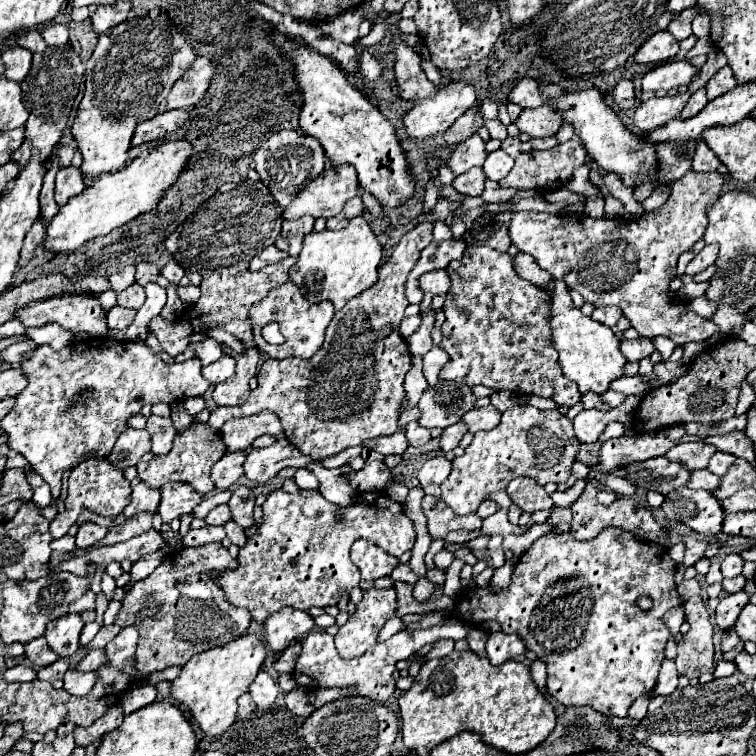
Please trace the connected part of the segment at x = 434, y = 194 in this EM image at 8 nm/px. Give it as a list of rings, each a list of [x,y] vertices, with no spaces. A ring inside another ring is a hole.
[[[428,182],[426,184],[426,196],[424,196],[424,214],[430,214],[432,212],[432,208],[436,206],[436,202],[438,202],[438,190],[436,190],[436,186],[432,184],[432,182]]]

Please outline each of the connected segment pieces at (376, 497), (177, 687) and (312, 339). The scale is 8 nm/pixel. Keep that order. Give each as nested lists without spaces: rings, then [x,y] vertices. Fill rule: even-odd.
[[[284,490],[270,492],[264,502],[264,518],[262,526],[254,536],[248,538],[246,546],[240,548],[238,568],[236,570],[222,570],[222,572],[208,572],[212,578],[218,580],[218,586],[224,590],[226,600],[232,606],[248,608],[256,622],[264,622],[270,614],[278,612],[284,606],[292,606],[298,610],[308,610],[312,606],[330,606],[338,604],[342,594],[350,594],[352,588],[360,582],[360,572],[356,564],[350,560],[350,546],[358,538],[366,538],[376,542],[382,550],[392,556],[402,556],[404,552],[414,548],[416,532],[414,522],[404,514],[402,504],[390,500],[386,494],[372,494],[372,498],[358,498],[356,504],[348,508],[340,508],[328,500],[320,492],[304,490],[302,494],[288,494]],[[336,510],[344,514],[344,522],[336,520]]]
[[[244,634],[236,640],[200,652],[182,666],[180,676],[172,682],[172,696],[186,708],[190,708],[194,720],[200,724],[206,736],[220,736],[226,732],[234,720],[238,704],[236,700],[248,692],[248,686],[256,678],[260,666],[266,660],[266,642],[256,634]]]
[[[286,282],[282,286],[276,286],[268,292],[268,296],[256,304],[252,304],[250,312],[248,312],[248,320],[252,326],[252,334],[254,334],[254,342],[260,350],[264,350],[270,358],[288,358],[288,356],[298,356],[298,358],[310,358],[316,350],[320,350],[322,342],[324,342],[324,332],[330,324],[334,316],[334,306],[332,302],[324,300],[320,304],[310,304],[302,294],[300,288],[296,288],[296,284]],[[268,322],[278,322],[280,324],[280,332],[286,338],[286,342],[282,346],[272,346],[262,338],[262,328]]]

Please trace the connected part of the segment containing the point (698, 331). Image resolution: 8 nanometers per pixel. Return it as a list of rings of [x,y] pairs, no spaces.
[[[688,170],[680,180],[672,184],[672,192],[664,206],[654,212],[646,212],[636,220],[622,220],[622,218],[590,218],[586,214],[546,214],[546,212],[514,212],[510,222],[510,238],[512,244],[520,250],[530,254],[538,266],[552,274],[552,278],[566,282],[570,290],[576,290],[584,296],[586,302],[594,306],[620,306],[624,316],[630,324],[638,330],[640,336],[656,338],[668,336],[676,344],[688,342],[702,342],[708,340],[718,326],[710,320],[700,318],[692,312],[684,302],[674,302],[668,296],[670,280],[676,276],[676,262],[678,256],[690,250],[706,230],[706,208],[720,196],[722,190],[722,176],[718,172],[700,174]]]

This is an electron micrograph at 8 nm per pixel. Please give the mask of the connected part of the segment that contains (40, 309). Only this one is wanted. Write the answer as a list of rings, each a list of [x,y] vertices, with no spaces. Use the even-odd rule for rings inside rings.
[[[62,296],[32,302],[20,308],[16,318],[24,324],[24,328],[58,322],[72,334],[86,332],[96,338],[104,338],[108,334],[106,312],[100,308],[96,296]]]

